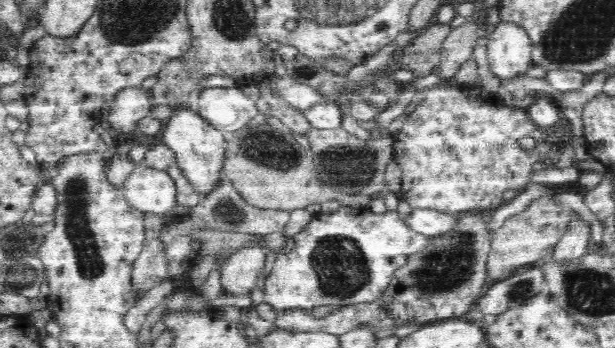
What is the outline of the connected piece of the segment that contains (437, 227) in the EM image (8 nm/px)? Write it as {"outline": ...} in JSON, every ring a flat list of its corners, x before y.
{"outline":[[413,209,405,219,408,228,422,235,440,235,456,226,452,215,432,209]]}

